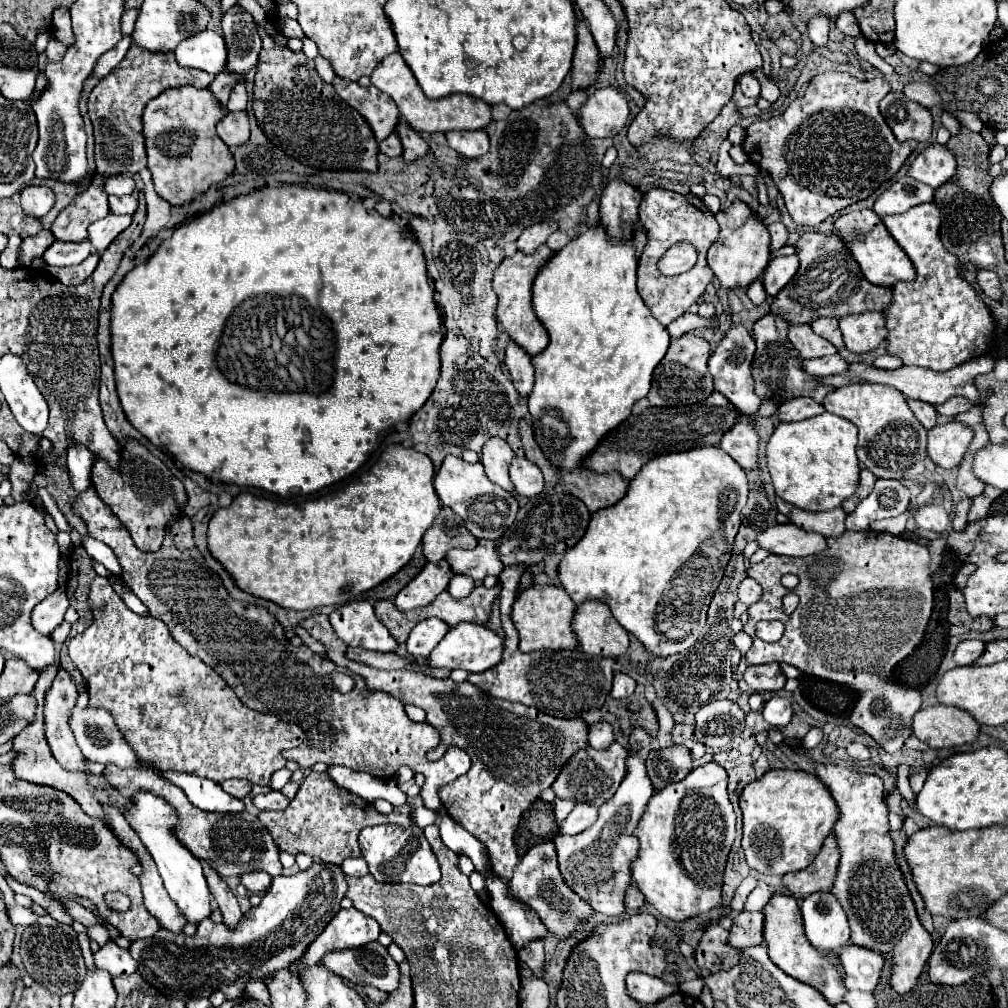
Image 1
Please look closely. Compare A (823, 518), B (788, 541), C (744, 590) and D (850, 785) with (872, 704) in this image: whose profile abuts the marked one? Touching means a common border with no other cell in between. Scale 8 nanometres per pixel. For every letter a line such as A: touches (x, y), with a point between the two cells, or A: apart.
A: touches (837, 536)
B: touches (801, 556)
C: touches (761, 588)
D: apart

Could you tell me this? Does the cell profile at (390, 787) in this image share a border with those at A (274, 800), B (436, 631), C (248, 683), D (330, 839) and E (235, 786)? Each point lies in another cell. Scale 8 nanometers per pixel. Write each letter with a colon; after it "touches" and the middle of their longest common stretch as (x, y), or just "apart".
A: apart
B: apart
C: touches (362, 771)
D: touches (347, 789)
E: apart

